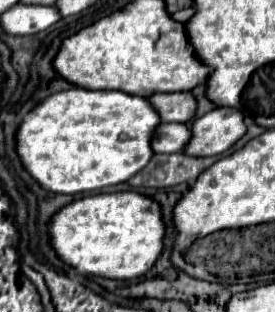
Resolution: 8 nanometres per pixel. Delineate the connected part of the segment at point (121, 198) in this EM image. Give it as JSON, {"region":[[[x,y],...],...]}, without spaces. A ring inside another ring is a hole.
{"region":[[[137,191],[101,193],[73,201],[55,213],[49,233],[63,263],[73,265],[81,275],[91,273],[109,279],[135,279],[151,271],[167,239],[161,205]]]}

